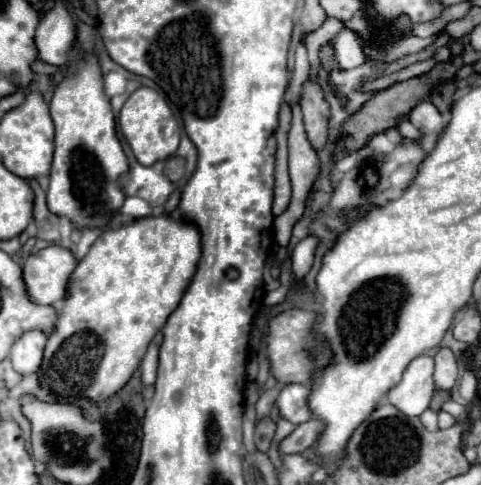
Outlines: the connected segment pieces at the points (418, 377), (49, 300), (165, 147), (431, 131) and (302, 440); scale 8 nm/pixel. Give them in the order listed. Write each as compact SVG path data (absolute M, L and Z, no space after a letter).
M420 355L406 367L402 381L388 391L388 401L408 417L422 415L434 393L434 359L432 355Z
M50 245L30 255L22 265L30 299L40 305L54 305L66 299L66 287L76 263L72 251L60 245Z
M140 87L128 97L128 101L120 111L118 121L120 121L120 131L140 165L154 165L156 161L164 161L178 149L180 127L172 115L172 109L150 87Z
M422 101L418 103L412 111L410 111L410 123L414 127L420 129L420 133L424 135L434 135L440 137L440 133L444 131L444 121L440 111L430 103L430 101Z
M312 417L310 421L298 425L286 439L280 441L280 455L290 455L290 453L302 453L304 449L312 447L322 431L322 423L318 417Z

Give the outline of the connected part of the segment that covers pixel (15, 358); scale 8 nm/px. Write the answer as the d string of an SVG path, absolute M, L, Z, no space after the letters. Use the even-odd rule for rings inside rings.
M42 331L24 333L10 351L10 361L20 375L32 375L40 369L42 353L46 345L46 335Z

